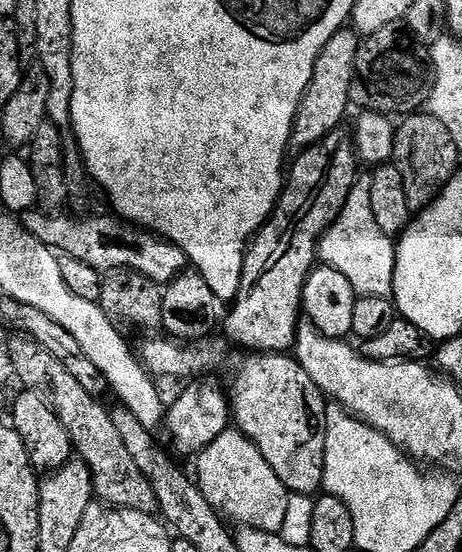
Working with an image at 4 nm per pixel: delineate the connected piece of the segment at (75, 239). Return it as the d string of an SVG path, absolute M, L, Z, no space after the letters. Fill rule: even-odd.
M45 209L24 212L25 228L43 245L53 248L61 255L76 257L91 265L91 269L108 273L111 271L134 271L159 285L174 283L191 264L187 253L169 239L148 229L142 229L120 217L97 215L94 219L76 219L65 213L50 213Z

